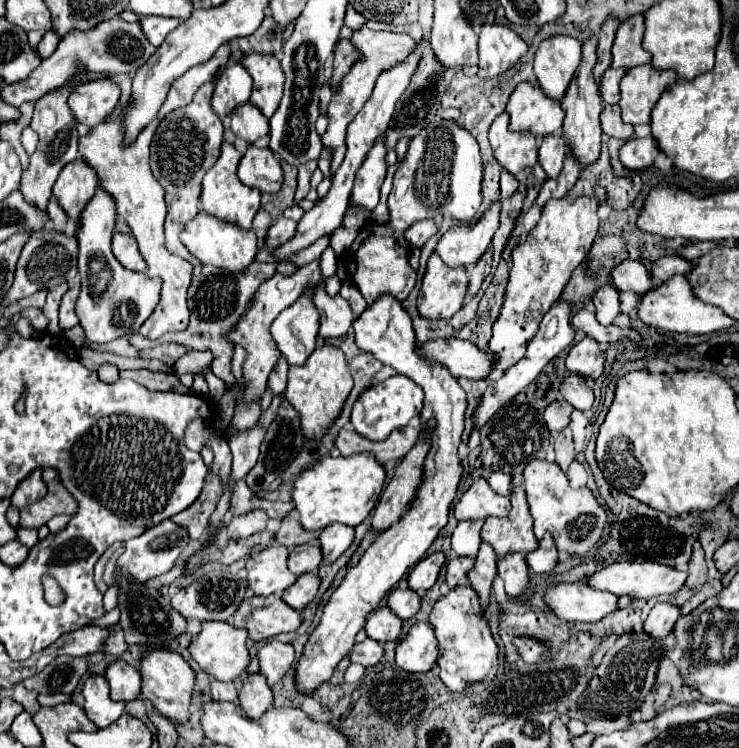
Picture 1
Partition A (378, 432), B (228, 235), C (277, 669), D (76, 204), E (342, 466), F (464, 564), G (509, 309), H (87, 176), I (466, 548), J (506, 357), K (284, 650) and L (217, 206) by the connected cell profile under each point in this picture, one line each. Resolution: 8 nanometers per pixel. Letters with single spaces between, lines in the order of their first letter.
A
B
C K
D H
E
F
G J
I
L

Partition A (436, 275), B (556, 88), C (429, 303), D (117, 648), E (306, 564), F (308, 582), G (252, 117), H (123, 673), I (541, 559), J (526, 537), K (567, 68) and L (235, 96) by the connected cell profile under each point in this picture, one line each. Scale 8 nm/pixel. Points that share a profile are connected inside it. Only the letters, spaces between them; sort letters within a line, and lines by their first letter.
A C
B K
D
E
F
G
H
I
J
L

